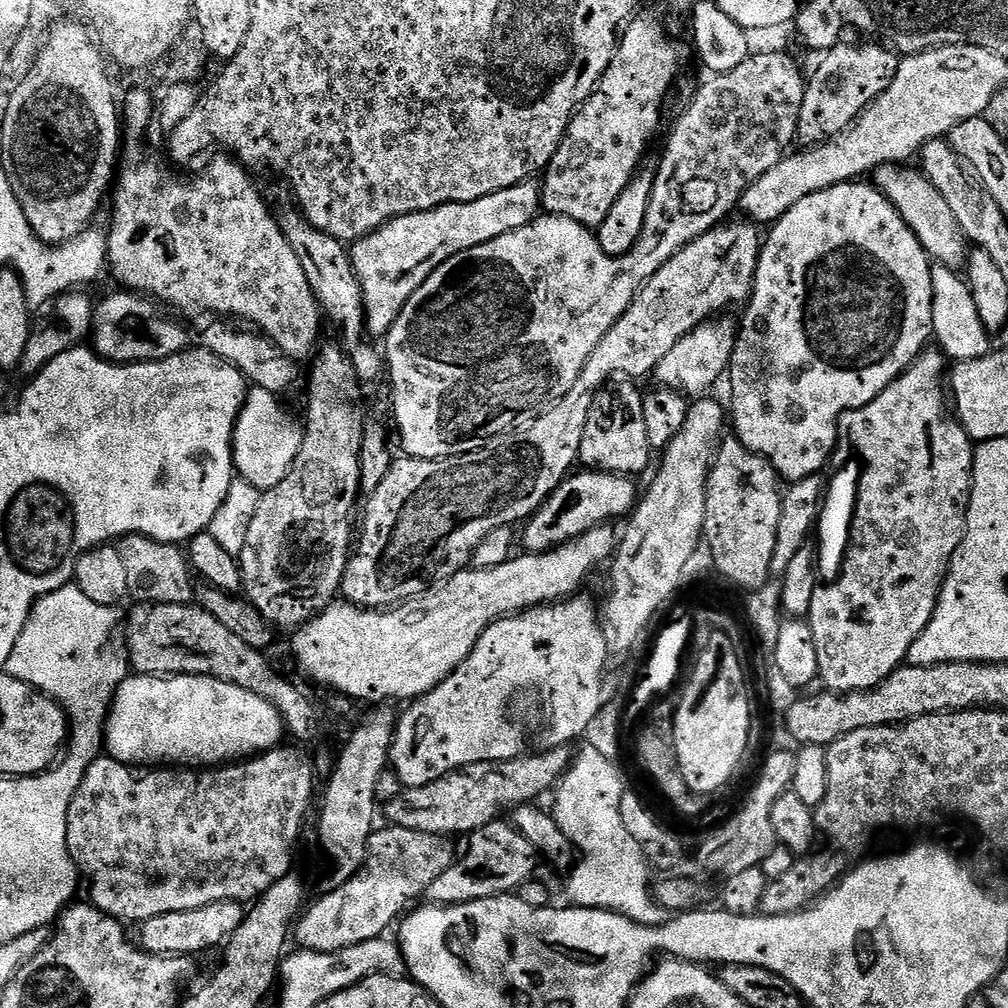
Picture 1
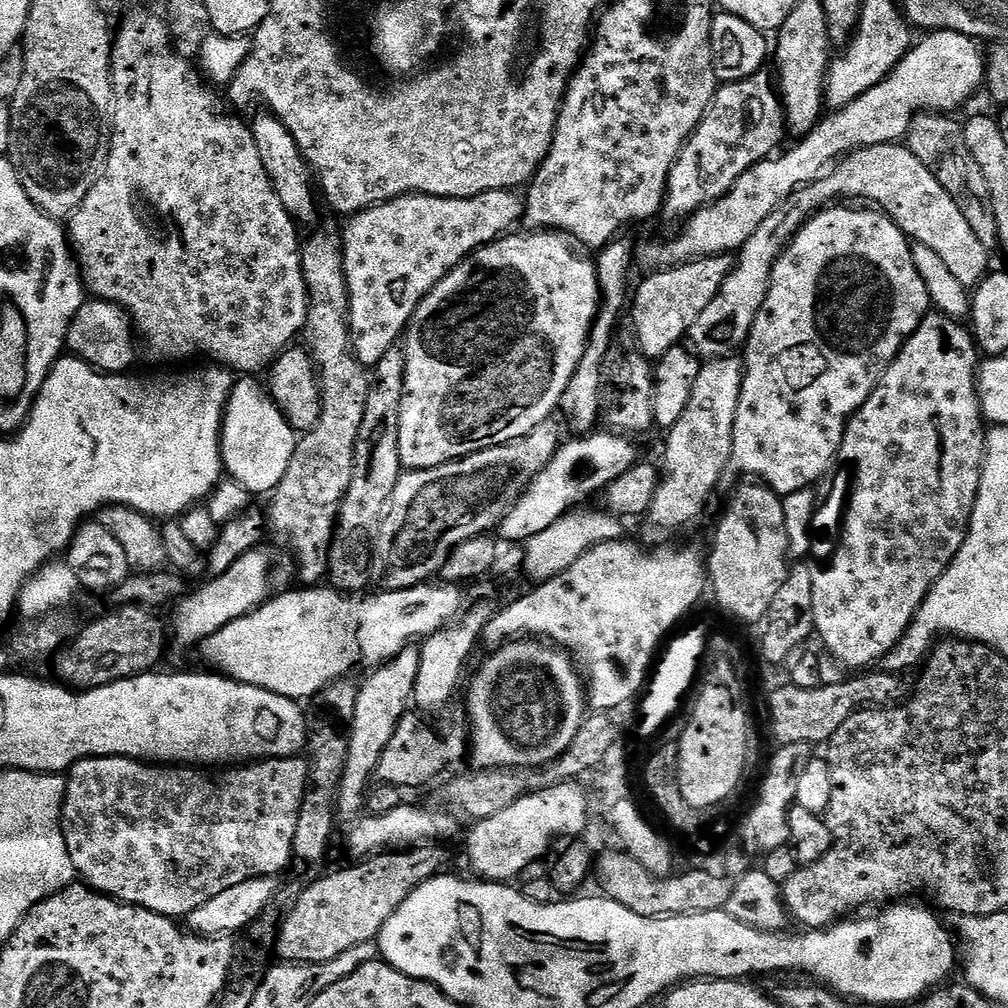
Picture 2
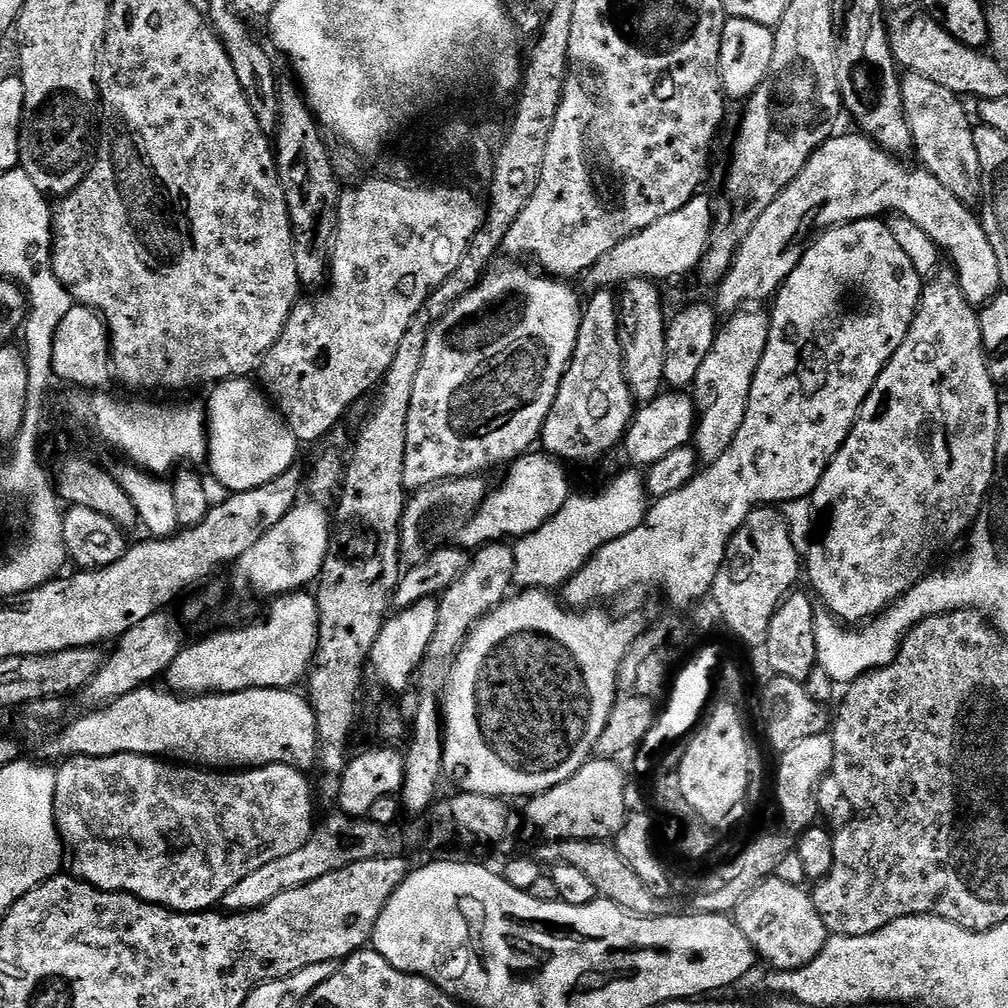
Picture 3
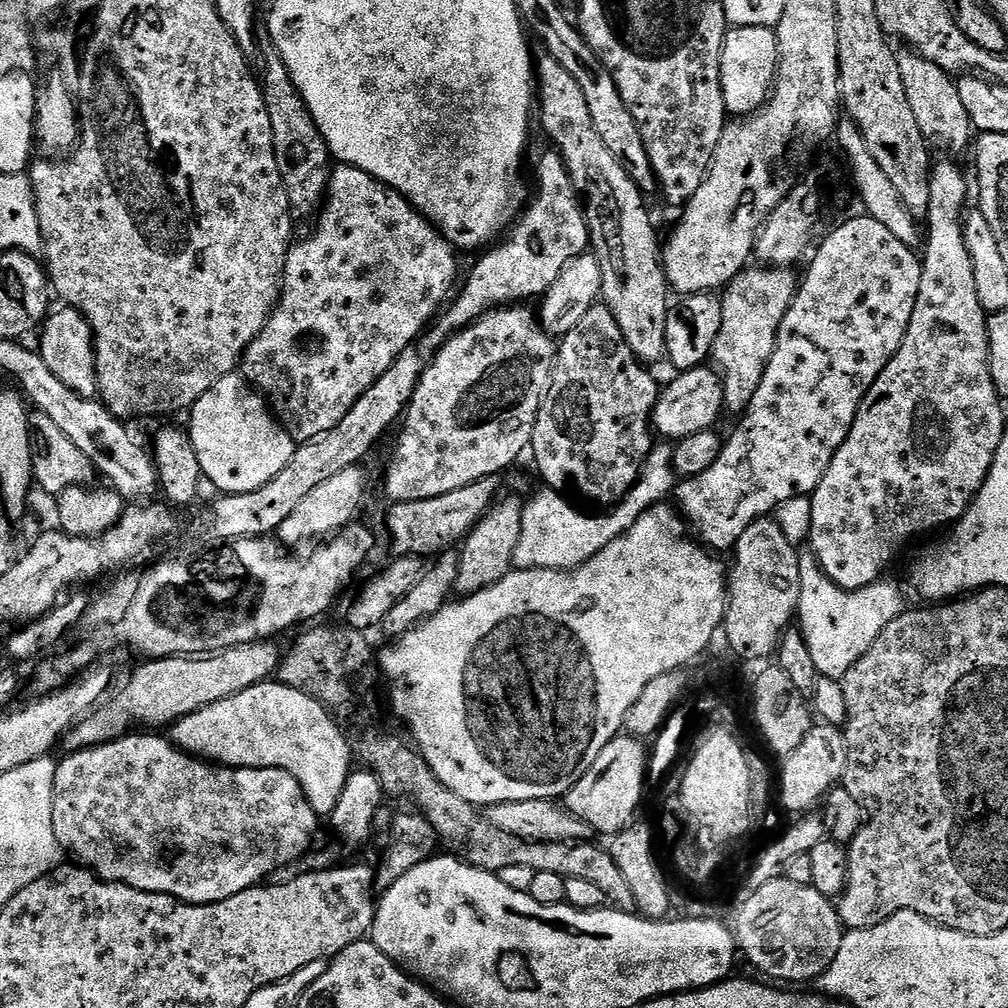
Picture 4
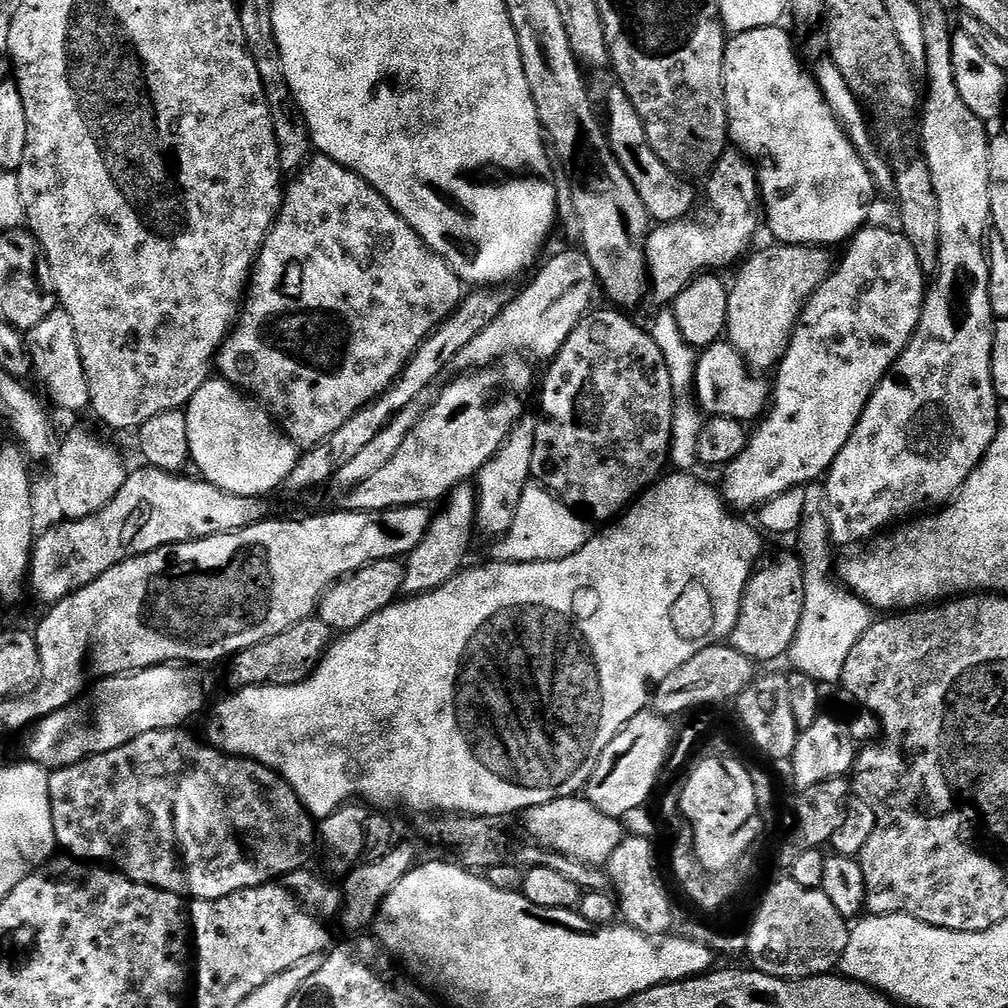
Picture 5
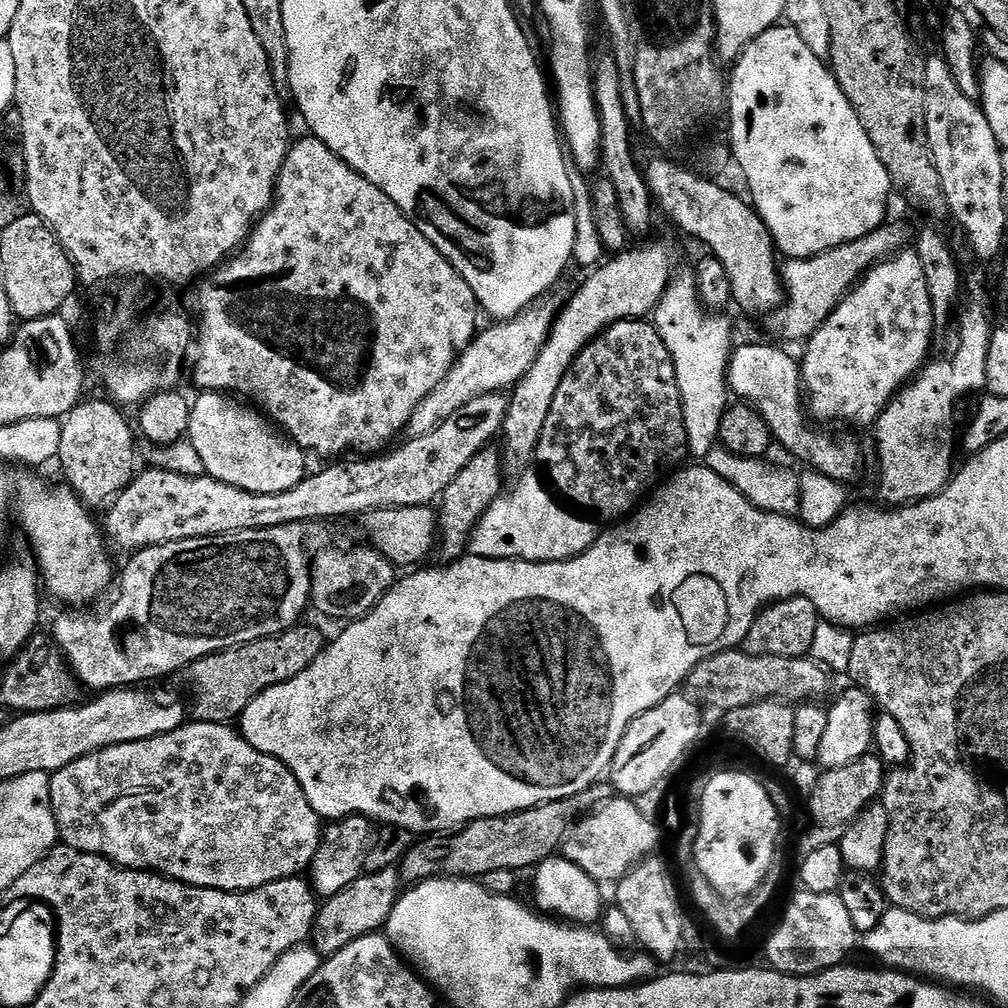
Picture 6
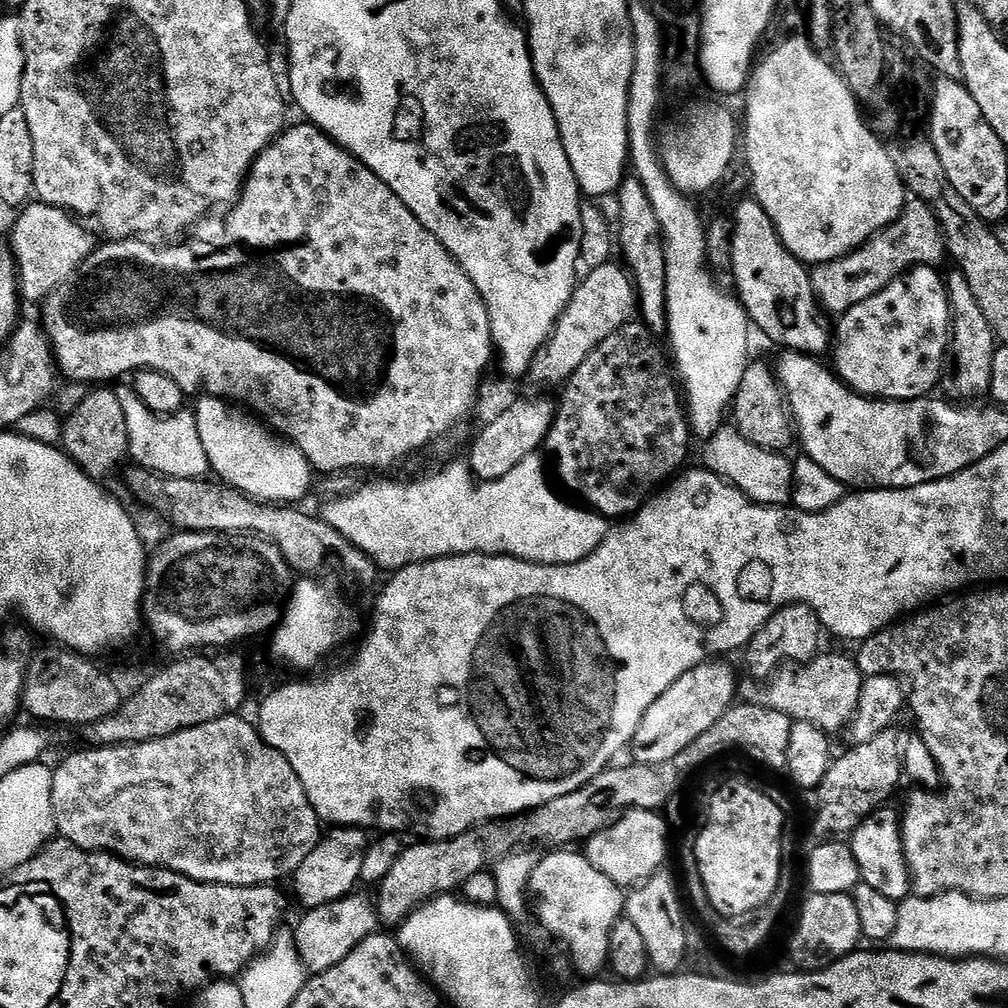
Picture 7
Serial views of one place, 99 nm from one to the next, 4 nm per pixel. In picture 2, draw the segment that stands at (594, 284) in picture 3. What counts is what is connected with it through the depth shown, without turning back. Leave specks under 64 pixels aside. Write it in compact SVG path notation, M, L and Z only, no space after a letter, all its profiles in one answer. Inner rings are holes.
M928 32L925 37L925 40L922 41L921 44L920 41L913 43L912 49L910 49L902 58L902 62L898 67L896 67L886 79L882 82L878 82L878 86L866 90L866 94L862 94L854 102L850 102L845 108L837 108L831 114L825 115L820 123L817 124L813 132L809 132L807 136L799 137L799 139L795 141L796 145L794 145L789 152L781 151L775 158L769 158L762 162L758 162L750 170L746 170L746 174L742 174L742 178L738 178L738 182L734 182L732 189L730 189L722 199L715 200L713 204L708 204L704 208L698 209L693 216L690 216L687 220L683 221L681 228L684 229L682 229L673 240L664 240L661 244L648 244L641 250L641 252L639 249L638 264L641 264L644 268L648 268L644 270L663 270L665 268L676 268L680 264L689 264L690 261L700 260L703 256L723 256L725 254L739 253L740 247L748 241L750 234L754 234L754 230L758 230L758 226L762 226L762 222L766 222L766 218L770 218L770 214L774 214L774 210L778 206L782 206L782 202L786 202L786 198L790 198L796 191L798 191L798 189L805 188L807 184L812 184L815 180L820 179L825 172L829 171L829 169L831 169L837 162L843 160L845 156L849 156L850 153L856 152L859 148L869 148L870 146L878 146L879 144L894 144L903 141L905 137L907 137L908 128L912 124L912 119L921 114L927 112L932 114L955 113L955 108L962 107L963 104L979 90L979 88L981 91L982 85L984 84L984 72L986 69L985 53L982 51L981 45L973 40L972 37L963 36L957 32Z

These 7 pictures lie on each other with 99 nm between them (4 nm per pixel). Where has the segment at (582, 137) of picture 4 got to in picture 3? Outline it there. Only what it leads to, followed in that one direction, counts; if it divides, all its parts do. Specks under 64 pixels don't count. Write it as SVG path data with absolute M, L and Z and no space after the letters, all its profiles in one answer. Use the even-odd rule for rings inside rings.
M629 280L618 296L618 338L620 356L624 359L624 377L632 391L633 401L641 405L661 395L665 387L664 359L666 358L666 312L660 302L660 292L650 280Z

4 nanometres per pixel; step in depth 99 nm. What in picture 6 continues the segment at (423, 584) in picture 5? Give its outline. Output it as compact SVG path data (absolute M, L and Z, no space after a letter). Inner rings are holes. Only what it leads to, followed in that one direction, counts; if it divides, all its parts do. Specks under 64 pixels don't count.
M485 450L474 454L458 478L446 486L438 501L438 550L440 546L441 561L451 562L465 555L468 544L468 535L476 528L476 523L485 519L492 503L505 491L502 473L502 456L499 451Z

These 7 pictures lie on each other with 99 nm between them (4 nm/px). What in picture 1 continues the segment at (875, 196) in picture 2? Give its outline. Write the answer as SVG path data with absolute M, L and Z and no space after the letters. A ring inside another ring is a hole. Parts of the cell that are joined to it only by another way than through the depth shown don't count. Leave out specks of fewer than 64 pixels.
M881 165L874 173L875 187L879 188L885 198L895 206L900 217L906 222L906 226L910 226L910 230L916 235L924 251L935 263L945 264L946 267L957 270L963 269L970 251L970 244L962 226L958 226L958 218L954 218L946 198L938 194L938 190L929 182L923 171L908 167L912 166ZM724 314L719 318L705 320L693 332L683 336L674 346L674 350L670 350L670 354L666 354L662 362L658 362L654 373L657 385L675 388L677 392L683 392L692 398L700 398L711 393L708 391L719 382L720 376L722 380L732 363L738 324L730 317L731 315Z

